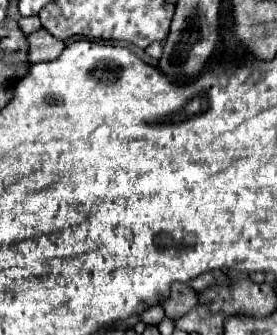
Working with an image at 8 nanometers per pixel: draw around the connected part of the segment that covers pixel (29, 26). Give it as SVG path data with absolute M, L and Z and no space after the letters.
M31 16L31 18L19 18L17 24L21 26L21 30L23 30L25 34L31 34L31 32L35 32L35 30L41 28L41 20L39 20L37 16Z

